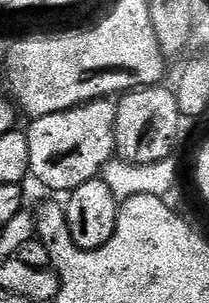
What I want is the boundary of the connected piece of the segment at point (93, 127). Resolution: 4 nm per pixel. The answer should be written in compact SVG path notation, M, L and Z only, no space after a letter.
M113 100L88 101L74 109L65 109L52 115L35 117L25 130L28 152L32 154L30 171L46 189L55 189L61 195L69 194L80 183L95 180L102 168L115 156L114 128L117 104Z

